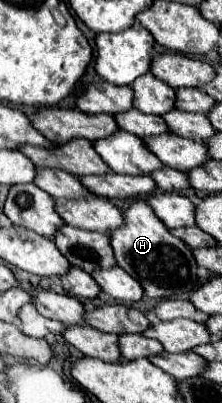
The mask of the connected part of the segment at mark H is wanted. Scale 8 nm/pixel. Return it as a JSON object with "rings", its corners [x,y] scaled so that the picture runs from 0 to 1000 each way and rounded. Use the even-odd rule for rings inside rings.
{"rings":[[[604,494],[577,519],[550,524],[550,533],[559,553],[486,578],[532,663],[550,663],[613,697],[631,697],[658,737],[847,742],[856,727],[901,707],[883,682],[892,658],[865,638],[856,613],[820,593],[793,593],[748,573],[739,553],[694,533],[694,524],[676,519],[676,509],[649,504],[649,494]]]}

